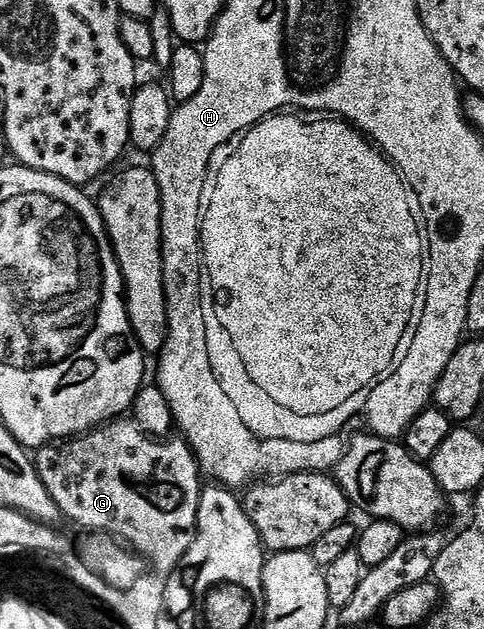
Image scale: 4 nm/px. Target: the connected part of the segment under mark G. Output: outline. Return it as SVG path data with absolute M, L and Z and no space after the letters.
M115 418L74 438L48 442L34 453L33 459L49 498L53 498L64 517L87 528L83 530L106 530L162 574L170 574L182 563L195 537L201 491L199 463L186 440L148 436L130 419Z

